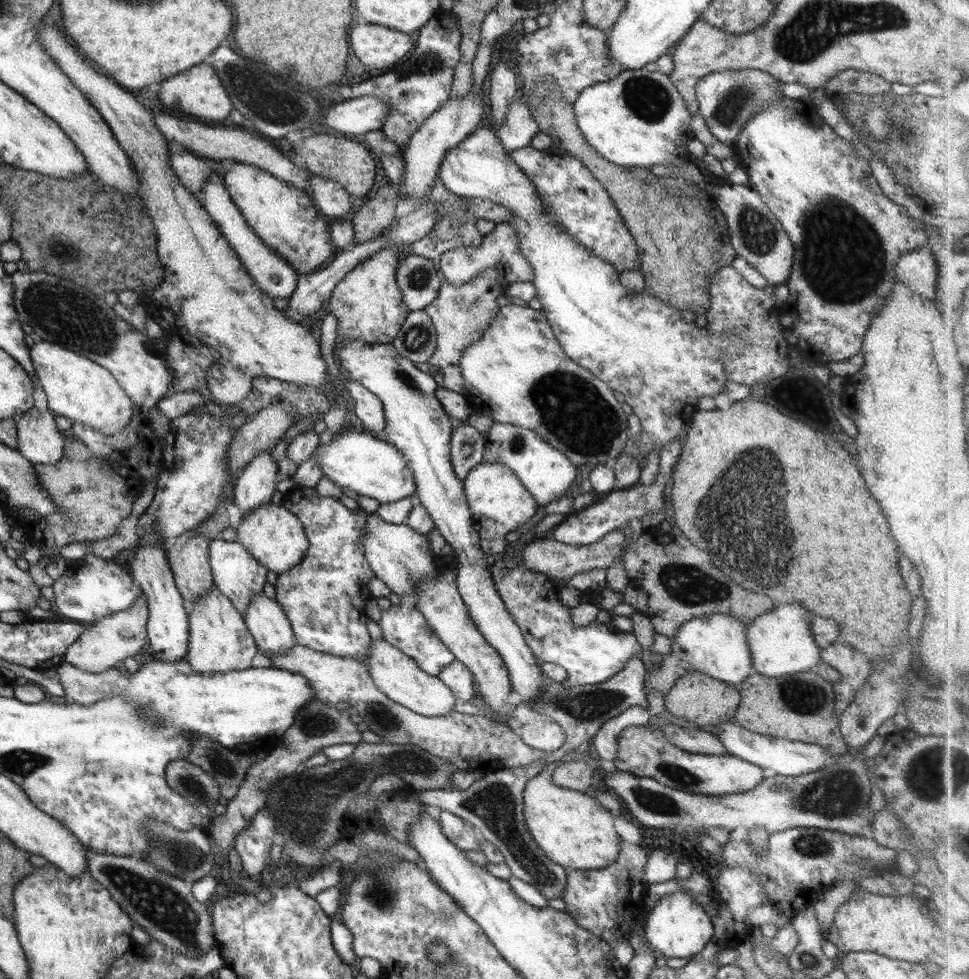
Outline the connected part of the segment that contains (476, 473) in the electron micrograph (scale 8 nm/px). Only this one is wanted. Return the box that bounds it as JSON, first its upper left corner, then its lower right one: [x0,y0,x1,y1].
[463,461,541,552]

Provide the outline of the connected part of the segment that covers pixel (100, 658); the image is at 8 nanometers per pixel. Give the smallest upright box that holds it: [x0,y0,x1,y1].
[64,593,149,672]

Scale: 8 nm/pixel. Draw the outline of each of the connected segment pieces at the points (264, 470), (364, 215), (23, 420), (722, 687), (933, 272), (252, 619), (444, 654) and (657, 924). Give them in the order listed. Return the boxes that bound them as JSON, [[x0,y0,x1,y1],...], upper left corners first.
[[233,450,280,515],[351,184,400,244],[14,408,64,466],[665,671,740,728],[895,246,939,308],[243,594,297,654],[377,601,455,676],[644,892,714,959]]

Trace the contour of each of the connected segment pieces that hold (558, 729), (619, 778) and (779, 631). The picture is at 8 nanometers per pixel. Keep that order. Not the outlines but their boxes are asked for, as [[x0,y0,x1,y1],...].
[[519,718,565,752],[604,734,885,836],[746,602,821,678]]

